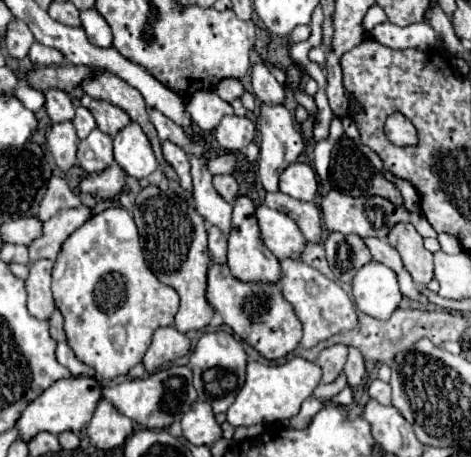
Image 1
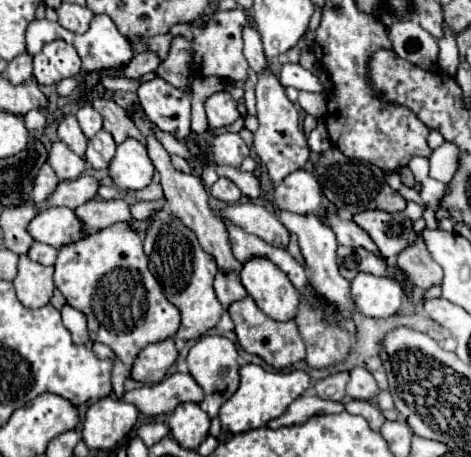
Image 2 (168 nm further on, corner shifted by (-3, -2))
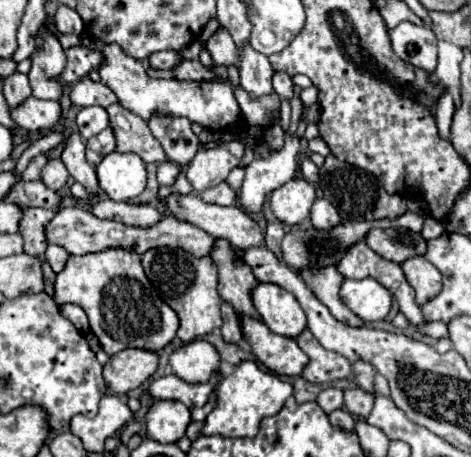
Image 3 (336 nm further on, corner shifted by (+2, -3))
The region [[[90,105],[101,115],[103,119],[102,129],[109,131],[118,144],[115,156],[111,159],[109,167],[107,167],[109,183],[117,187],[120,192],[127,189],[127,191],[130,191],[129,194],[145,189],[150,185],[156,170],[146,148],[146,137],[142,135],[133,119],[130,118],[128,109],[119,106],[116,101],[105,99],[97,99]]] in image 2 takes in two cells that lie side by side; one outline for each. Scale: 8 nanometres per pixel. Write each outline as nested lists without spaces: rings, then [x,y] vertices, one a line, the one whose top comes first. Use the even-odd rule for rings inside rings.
[[[97,99],[90,103],[103,119],[103,128],[109,133],[117,144],[123,143],[128,138],[140,141],[146,146],[146,137],[137,128],[137,125],[130,118],[128,109],[117,104],[116,101]]]
[[[133,138],[118,144],[107,171],[109,171],[109,183],[117,187],[120,192],[127,189],[130,191],[129,194],[149,186],[156,172],[146,146]]]

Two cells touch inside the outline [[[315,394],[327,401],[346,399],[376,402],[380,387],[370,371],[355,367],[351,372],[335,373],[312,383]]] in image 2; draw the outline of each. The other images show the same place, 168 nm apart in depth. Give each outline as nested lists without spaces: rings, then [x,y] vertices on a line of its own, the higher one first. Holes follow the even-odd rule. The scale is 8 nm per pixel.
[[[355,367],[350,372],[350,381],[346,385],[346,396],[350,400],[376,402],[380,387],[370,371]]]
[[[340,372],[325,376],[325,378],[321,378],[321,380],[312,384],[315,388],[315,394],[321,399],[345,402],[347,399],[346,385],[348,381],[350,381],[350,372]]]

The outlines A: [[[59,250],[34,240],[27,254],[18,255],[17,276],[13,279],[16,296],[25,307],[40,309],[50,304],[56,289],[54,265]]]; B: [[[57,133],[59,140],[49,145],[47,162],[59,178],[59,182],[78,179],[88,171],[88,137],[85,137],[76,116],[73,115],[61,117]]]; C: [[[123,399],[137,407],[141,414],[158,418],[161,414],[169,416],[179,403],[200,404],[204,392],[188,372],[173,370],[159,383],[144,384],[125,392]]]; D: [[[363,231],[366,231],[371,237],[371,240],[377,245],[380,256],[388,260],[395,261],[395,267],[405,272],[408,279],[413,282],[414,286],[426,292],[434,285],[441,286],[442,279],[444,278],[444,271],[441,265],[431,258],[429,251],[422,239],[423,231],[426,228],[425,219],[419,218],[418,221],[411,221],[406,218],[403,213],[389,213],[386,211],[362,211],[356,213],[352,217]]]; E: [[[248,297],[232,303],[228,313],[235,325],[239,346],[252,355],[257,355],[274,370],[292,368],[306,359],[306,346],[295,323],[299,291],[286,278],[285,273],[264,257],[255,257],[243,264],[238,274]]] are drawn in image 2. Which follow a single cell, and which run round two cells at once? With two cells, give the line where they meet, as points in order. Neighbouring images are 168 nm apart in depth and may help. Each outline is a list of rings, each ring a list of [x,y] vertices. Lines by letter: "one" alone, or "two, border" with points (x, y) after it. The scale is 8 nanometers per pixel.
A: two, border (25, 254), (33, 260), (53, 266)
B: two, border (59, 140), (62, 140), (85, 160)
C: one
D: two, border (414, 222), (412, 227), (417, 237), (395, 260)
E: two, border (248, 296), (271, 318), (281, 321), (293, 320)

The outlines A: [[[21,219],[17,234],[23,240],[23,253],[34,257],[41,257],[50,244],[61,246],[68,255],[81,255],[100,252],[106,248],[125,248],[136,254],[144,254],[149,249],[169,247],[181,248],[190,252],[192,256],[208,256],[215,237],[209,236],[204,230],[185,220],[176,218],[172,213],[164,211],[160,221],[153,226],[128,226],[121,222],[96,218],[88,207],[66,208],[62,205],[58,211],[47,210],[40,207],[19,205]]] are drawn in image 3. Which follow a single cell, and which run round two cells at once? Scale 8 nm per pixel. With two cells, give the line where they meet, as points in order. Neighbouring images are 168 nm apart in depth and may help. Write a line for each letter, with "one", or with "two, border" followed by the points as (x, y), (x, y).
A: two, border (56, 211), (43, 228), (44, 239), (48, 244)

